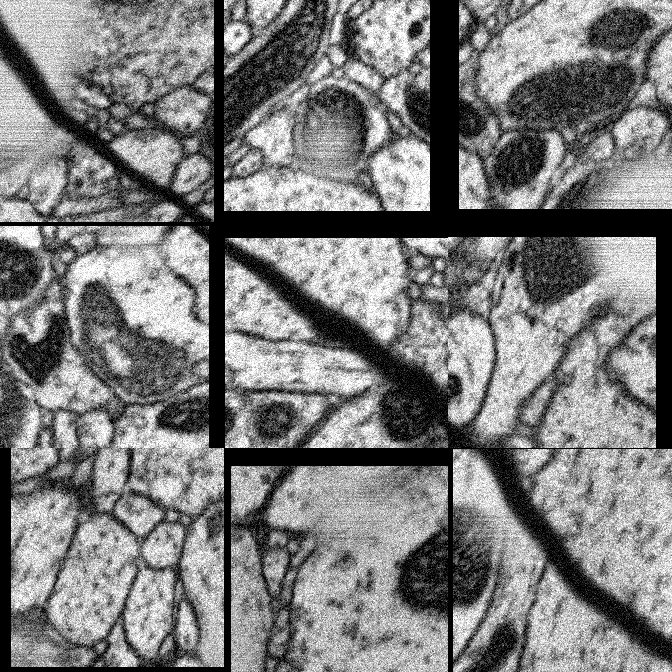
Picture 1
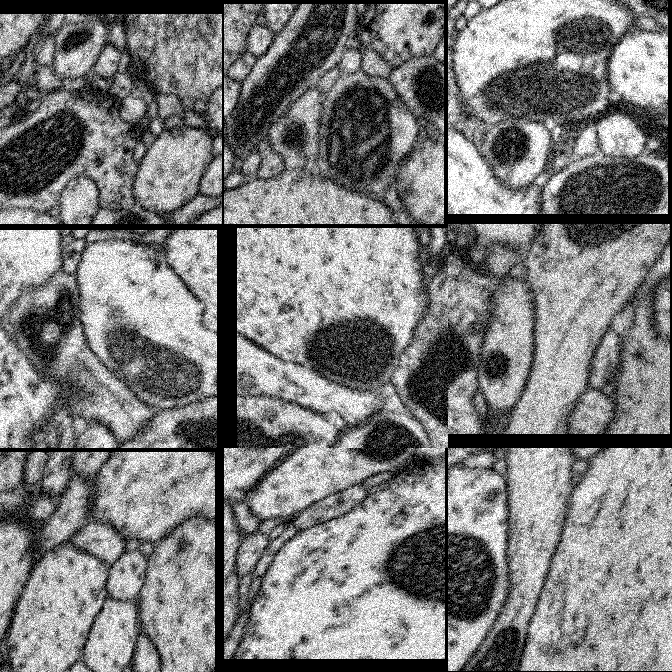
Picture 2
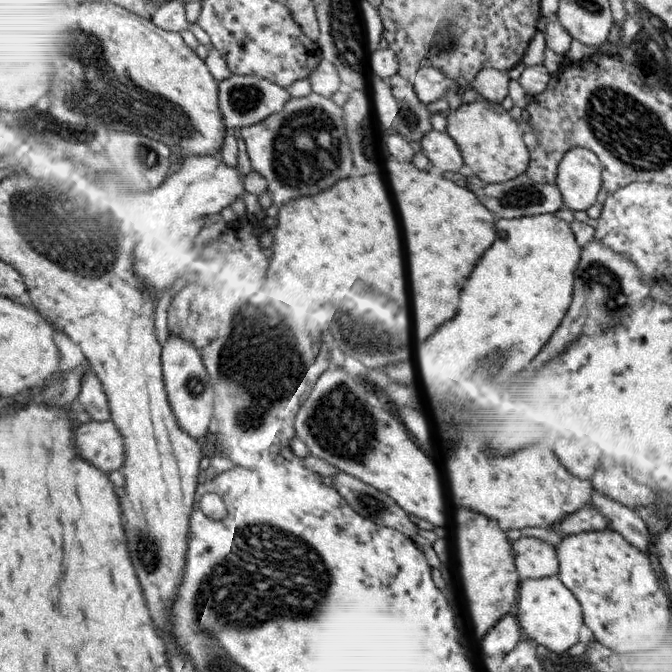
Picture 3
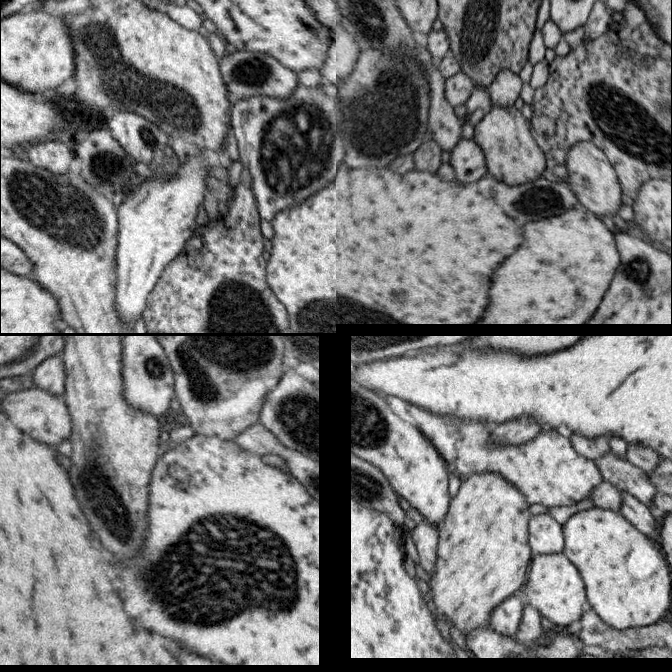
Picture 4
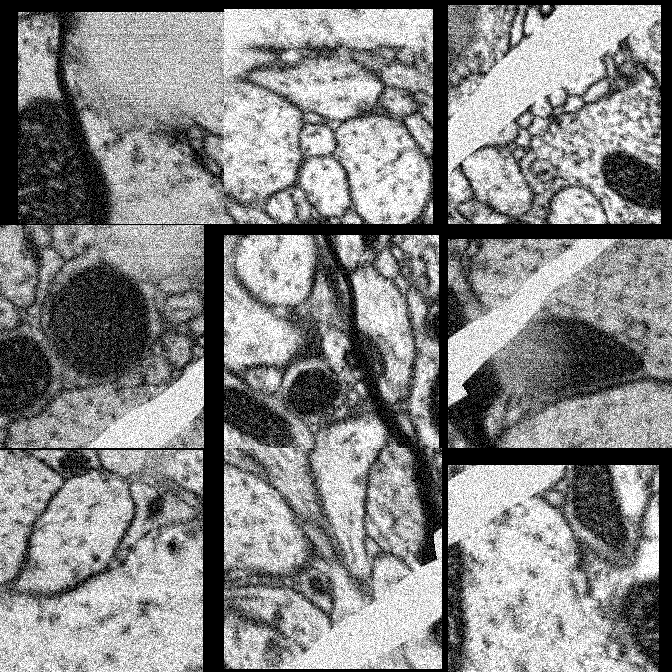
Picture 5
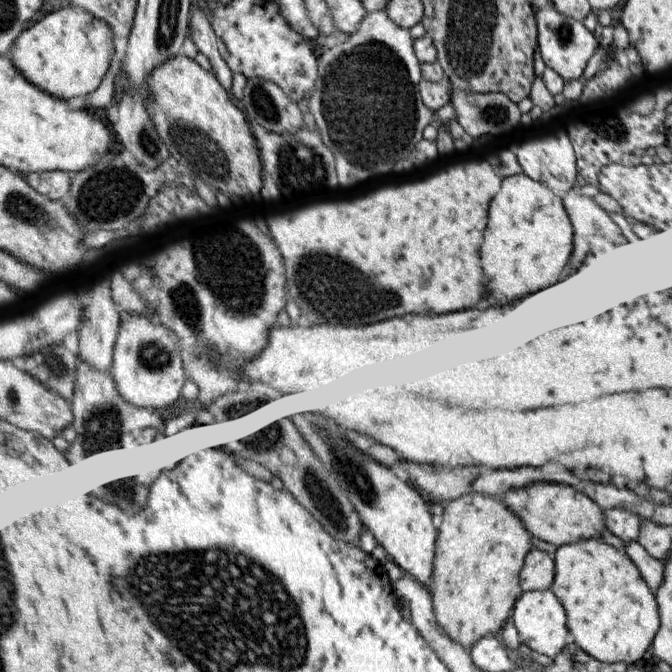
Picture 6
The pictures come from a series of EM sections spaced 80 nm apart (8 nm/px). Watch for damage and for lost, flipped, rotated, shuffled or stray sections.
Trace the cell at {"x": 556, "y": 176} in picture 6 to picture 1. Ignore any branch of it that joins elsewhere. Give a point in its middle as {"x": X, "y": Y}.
{"x": 47, "y": 183}

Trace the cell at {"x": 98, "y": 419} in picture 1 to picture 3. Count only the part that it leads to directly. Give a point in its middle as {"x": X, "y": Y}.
{"x": 580, "y": 458}

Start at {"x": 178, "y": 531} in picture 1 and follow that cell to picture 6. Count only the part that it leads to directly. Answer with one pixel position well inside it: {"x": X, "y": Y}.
{"x": 536, "y": 574}

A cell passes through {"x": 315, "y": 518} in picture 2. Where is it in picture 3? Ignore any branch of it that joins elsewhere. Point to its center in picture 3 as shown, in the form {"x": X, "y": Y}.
{"x": 368, "y": 503}

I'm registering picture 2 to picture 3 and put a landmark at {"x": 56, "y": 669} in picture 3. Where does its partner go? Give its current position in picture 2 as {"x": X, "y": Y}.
{"x": 627, "y": 648}

